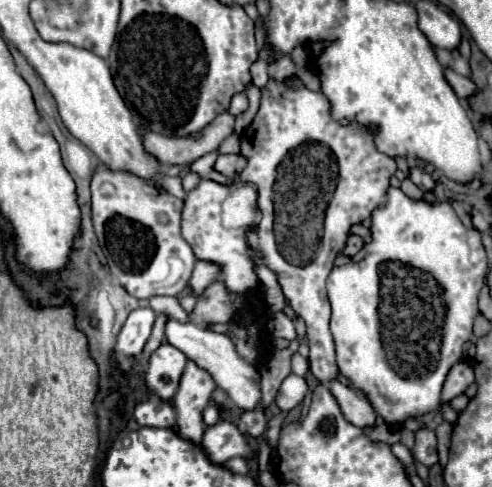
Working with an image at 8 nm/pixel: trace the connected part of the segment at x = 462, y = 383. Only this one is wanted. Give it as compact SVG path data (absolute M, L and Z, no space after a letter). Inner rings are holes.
M459 361L451 367L451 371L447 373L445 385L443 385L443 393L441 393L441 401L449 403L453 397L461 395L469 385L473 383L473 369L469 363Z

